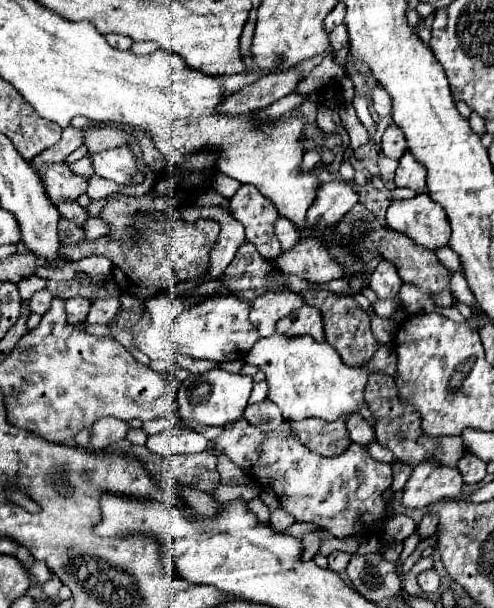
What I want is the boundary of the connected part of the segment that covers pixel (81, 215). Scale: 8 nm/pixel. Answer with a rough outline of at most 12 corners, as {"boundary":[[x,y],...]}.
{"boundary":[[70,201],[58,207],[62,217],[84,227],[88,211]]}

